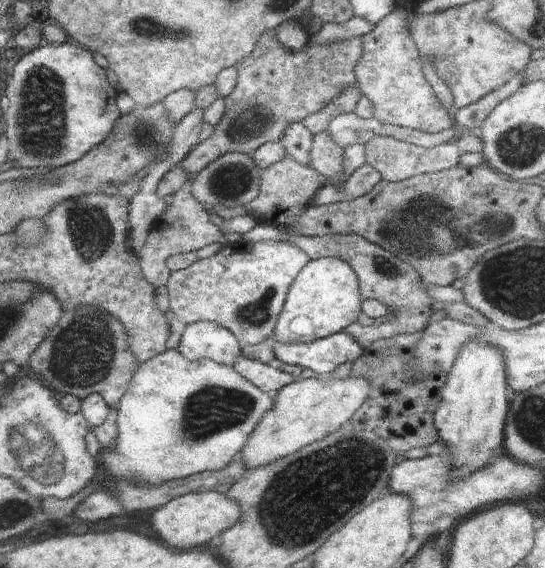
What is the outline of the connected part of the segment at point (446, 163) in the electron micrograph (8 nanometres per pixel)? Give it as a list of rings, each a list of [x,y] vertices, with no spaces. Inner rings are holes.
[[[376,135],[365,145],[365,158],[387,182],[405,181],[408,178],[419,177],[423,173],[439,173],[440,170],[449,170],[459,167],[460,150],[455,143],[444,142],[437,146],[418,147],[408,142],[402,142],[392,136]]]

